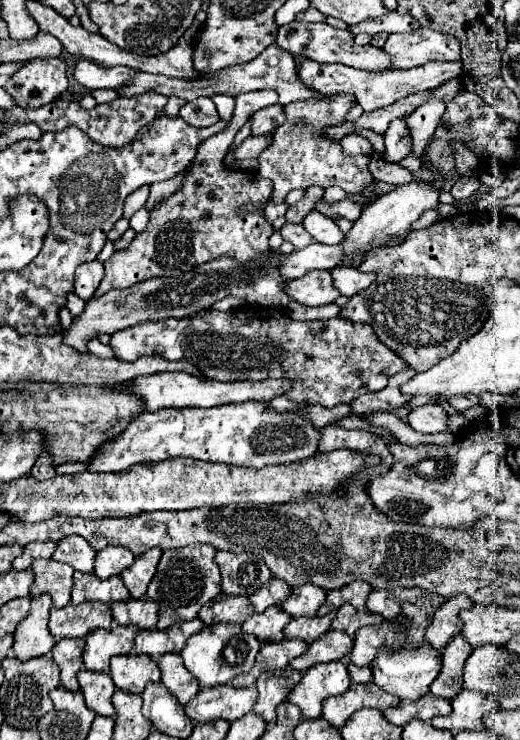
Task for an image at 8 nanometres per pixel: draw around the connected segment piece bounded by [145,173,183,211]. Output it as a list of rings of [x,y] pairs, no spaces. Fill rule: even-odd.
[[[177,173],[175,177],[167,179],[167,181],[159,181],[159,183],[153,183],[151,185],[151,193],[149,193],[149,199],[145,203],[145,209],[147,211],[153,211],[159,203],[163,203],[165,199],[169,199],[173,193],[177,193],[177,189],[181,189],[183,185],[183,173]]]

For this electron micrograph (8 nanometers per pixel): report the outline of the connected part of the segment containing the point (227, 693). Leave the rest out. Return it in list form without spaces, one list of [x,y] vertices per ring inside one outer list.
[[[233,685],[203,687],[187,705],[185,713],[197,723],[207,723],[215,719],[235,721],[253,709],[257,697],[255,687],[239,689]]]

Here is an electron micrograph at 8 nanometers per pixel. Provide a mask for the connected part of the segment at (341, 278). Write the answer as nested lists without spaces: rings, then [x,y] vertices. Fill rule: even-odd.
[[[335,267],[331,271],[331,277],[333,277],[335,289],[345,297],[353,297],[355,293],[369,287],[373,281],[371,273],[359,273],[359,269],[353,269],[353,267]]]

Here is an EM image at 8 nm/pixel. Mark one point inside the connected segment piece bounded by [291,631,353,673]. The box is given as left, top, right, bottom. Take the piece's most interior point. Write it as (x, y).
(333, 646)

